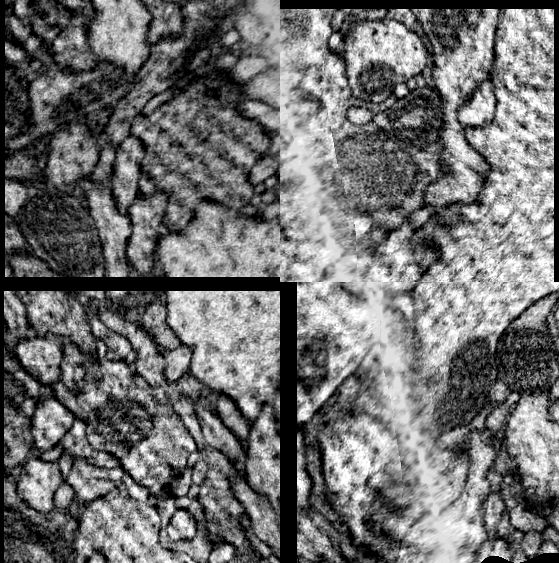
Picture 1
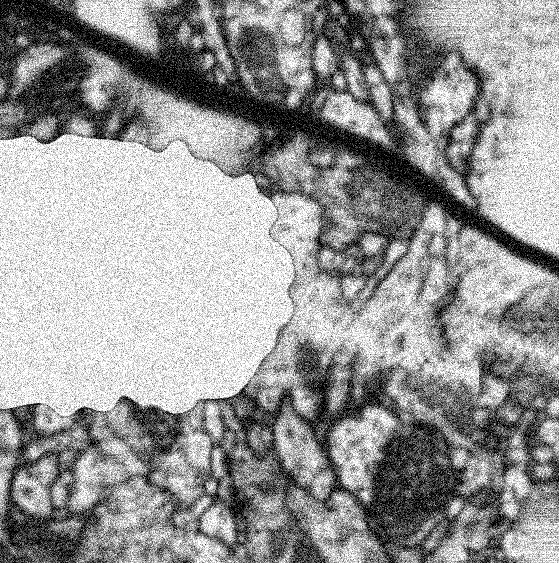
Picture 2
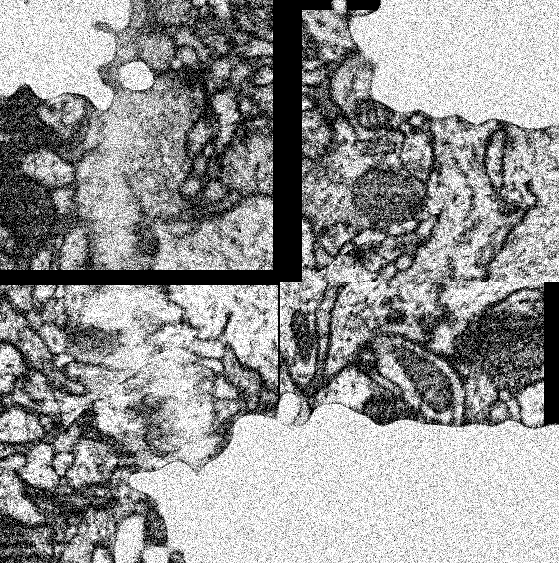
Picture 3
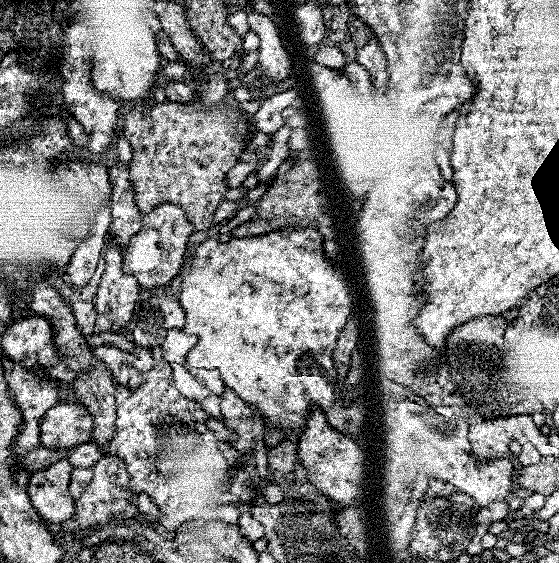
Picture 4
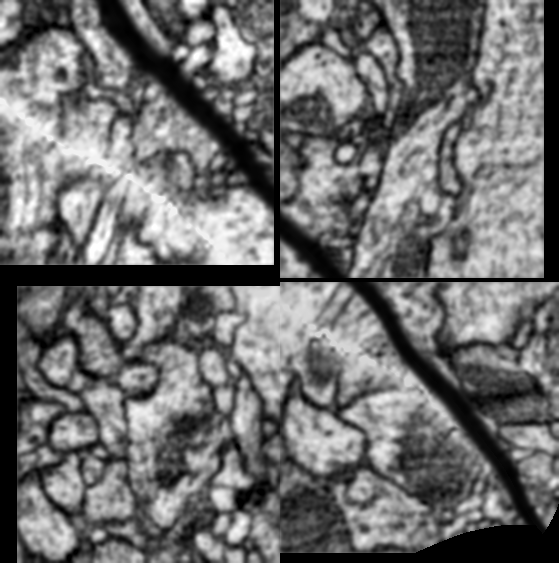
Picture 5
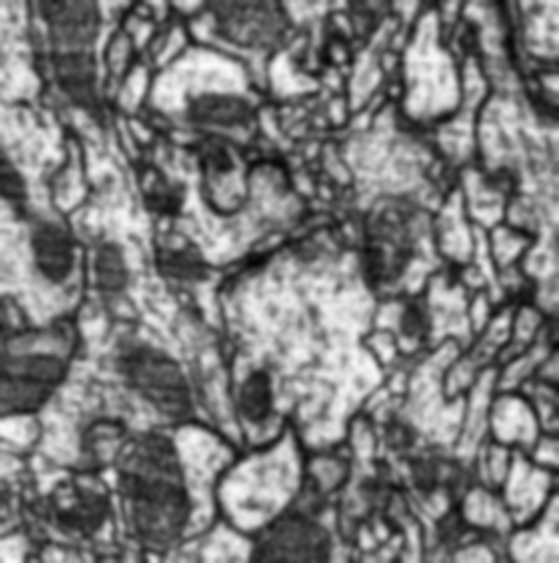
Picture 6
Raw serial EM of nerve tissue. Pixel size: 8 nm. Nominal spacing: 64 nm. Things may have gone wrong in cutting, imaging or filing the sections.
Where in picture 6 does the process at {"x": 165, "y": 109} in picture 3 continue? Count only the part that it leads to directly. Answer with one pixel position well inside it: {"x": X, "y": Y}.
{"x": 389, "y": 164}

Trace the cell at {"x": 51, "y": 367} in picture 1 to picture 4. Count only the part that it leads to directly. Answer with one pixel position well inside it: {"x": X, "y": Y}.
{"x": 28, "y": 344}

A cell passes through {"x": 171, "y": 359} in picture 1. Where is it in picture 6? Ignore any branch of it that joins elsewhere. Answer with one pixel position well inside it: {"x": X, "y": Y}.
{"x": 381, "y": 343}

